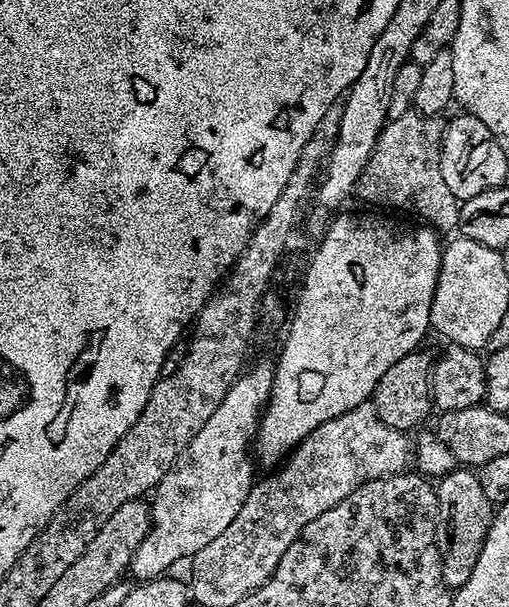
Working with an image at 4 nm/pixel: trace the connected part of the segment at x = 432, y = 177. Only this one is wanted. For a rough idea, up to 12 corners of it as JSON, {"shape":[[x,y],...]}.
{"shape":[[442,117],[390,119],[355,185],[436,232],[459,225]]}

